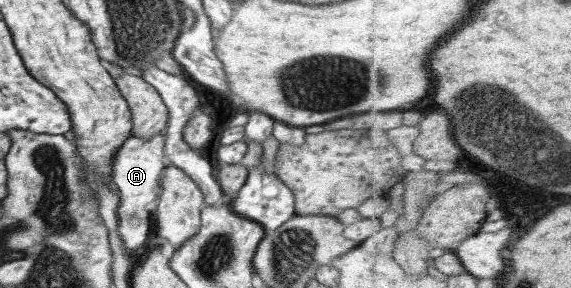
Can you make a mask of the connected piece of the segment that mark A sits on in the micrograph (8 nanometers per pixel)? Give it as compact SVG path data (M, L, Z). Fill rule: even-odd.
M158 133L152 137L129 136L116 150L110 163L110 183L116 188L118 206L116 207L117 233L123 243L126 254L135 262L137 249L146 246L152 233L152 211L158 196L155 193L157 178L161 169L168 164L164 156L165 134Z

